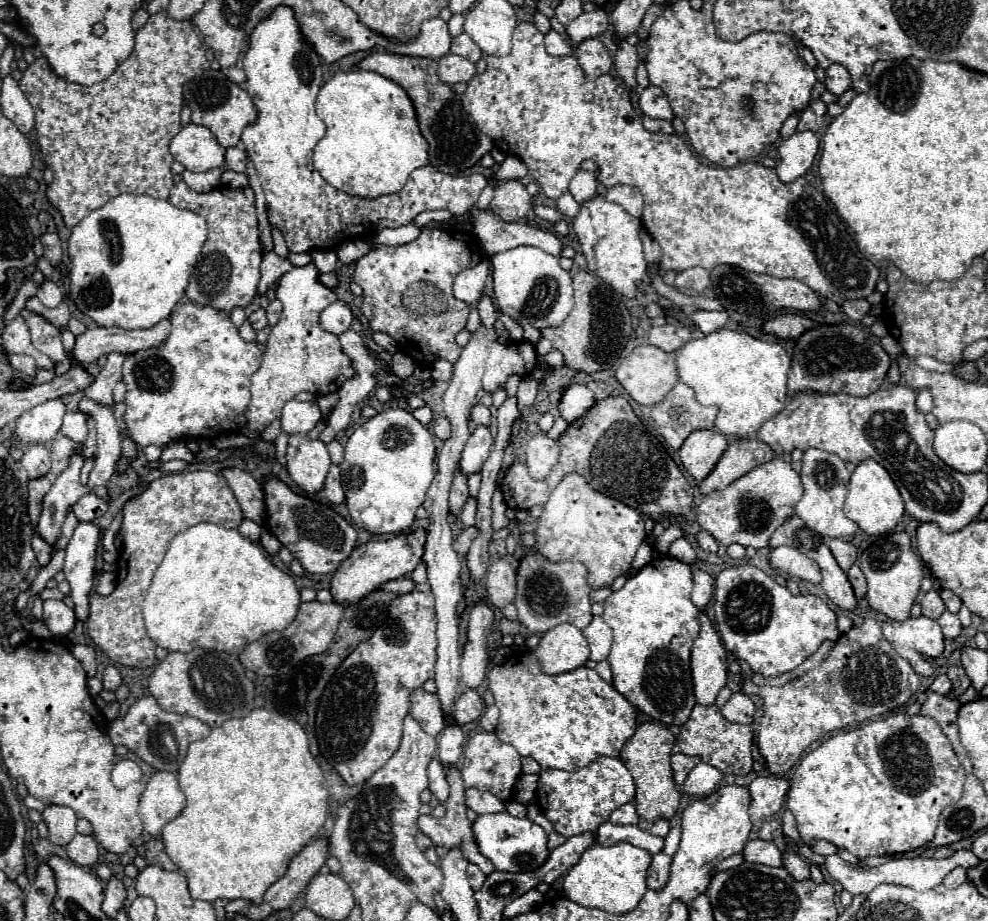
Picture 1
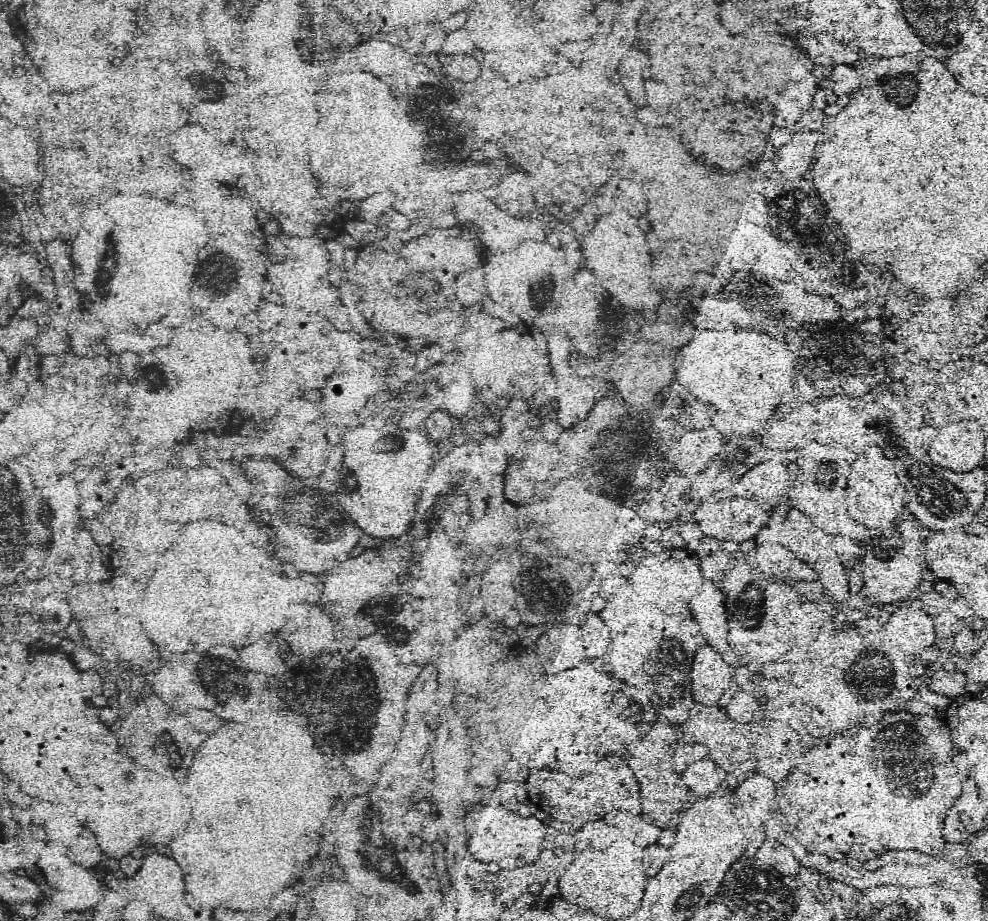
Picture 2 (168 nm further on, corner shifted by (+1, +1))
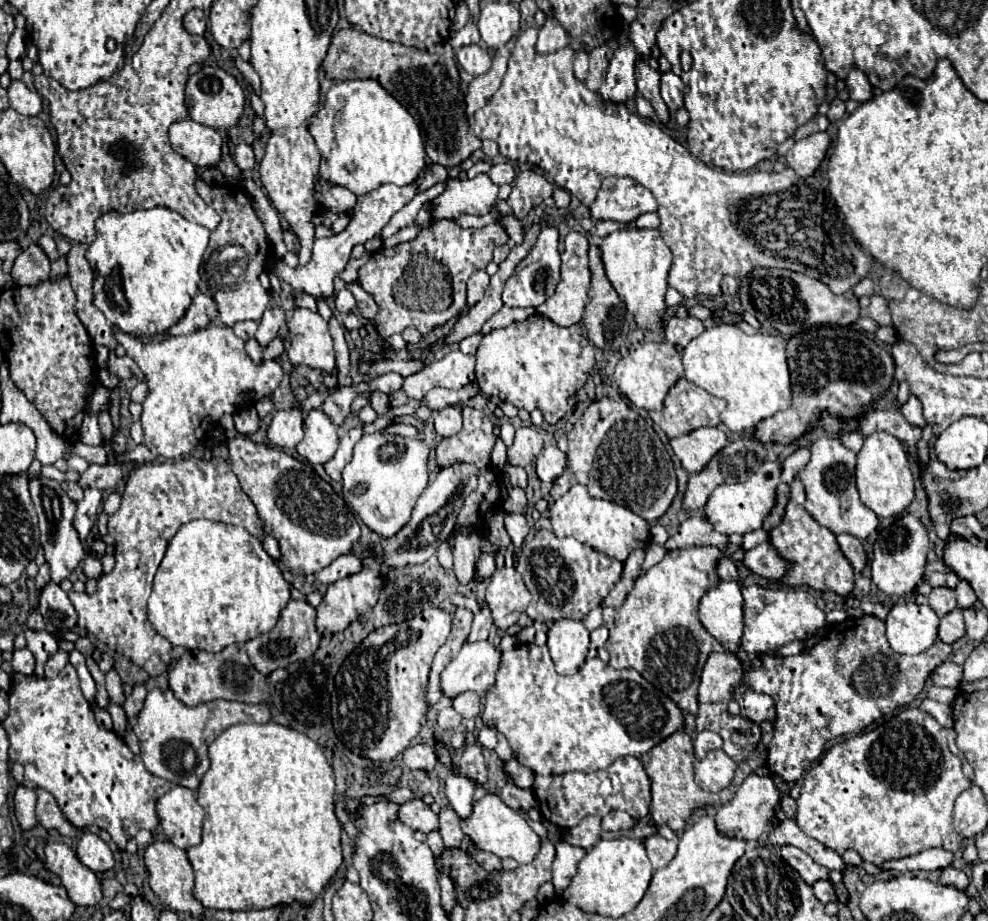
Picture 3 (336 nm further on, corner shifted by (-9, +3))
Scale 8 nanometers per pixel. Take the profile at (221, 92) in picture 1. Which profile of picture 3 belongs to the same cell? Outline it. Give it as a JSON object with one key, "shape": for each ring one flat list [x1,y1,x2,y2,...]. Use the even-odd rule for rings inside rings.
{"shape":[[203,66,197,74,189,76,187,88,185,88,185,102,191,114,191,120,211,126,215,130,229,130,237,126,243,106,245,106,245,92,239,86,239,82,227,74,223,68,213,68,213,66]]}

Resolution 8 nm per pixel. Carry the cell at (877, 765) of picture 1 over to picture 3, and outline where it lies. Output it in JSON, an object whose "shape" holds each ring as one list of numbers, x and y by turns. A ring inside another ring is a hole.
{"shape":[[903,708,883,726,831,746,803,778,795,816,795,820,799,818,799,828,837,854,853,848,863,860,877,866,925,848,957,852,963,838,951,824,953,804,971,782,963,776,961,760,947,748,945,734,945,728,939,728,929,714,919,712,919,708]]}

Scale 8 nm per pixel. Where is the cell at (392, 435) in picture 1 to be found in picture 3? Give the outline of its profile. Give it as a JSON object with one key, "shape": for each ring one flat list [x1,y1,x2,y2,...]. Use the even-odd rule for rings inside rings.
{"shape":[[385,432,365,434,353,452,353,460,343,470,343,498,347,506,359,514,359,518,377,534,391,538,395,536,411,518,411,510,415,506,417,496,425,490,429,480,429,446,421,438,403,438]]}

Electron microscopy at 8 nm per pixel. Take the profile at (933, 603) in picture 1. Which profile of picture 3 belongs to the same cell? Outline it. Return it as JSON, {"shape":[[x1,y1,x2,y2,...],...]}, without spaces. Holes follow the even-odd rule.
{"shape":[[933,588,929,594,929,606,937,612,937,616,945,616,947,612,957,608,955,602,955,590,951,588]]}

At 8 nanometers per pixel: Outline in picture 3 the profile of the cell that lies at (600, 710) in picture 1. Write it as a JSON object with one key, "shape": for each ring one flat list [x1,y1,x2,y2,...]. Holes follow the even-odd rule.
{"shape":[[519,644,503,652,503,660,495,678,495,688,485,698,483,722,503,732,515,758,531,768,535,774,565,774,565,772,595,772,607,768,621,756,641,758,655,744,671,736,683,726,683,712,677,704,647,682,635,670,615,670,601,658,587,658,587,662,573,676,555,672,545,646]]}

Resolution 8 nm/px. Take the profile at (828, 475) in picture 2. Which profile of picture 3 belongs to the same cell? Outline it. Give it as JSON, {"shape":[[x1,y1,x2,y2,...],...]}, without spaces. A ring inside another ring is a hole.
{"shape":[[825,436,811,444,811,460,799,472,799,478,807,492,805,508,821,526,829,528,833,534,845,532,865,540,871,532,877,530,879,518,859,500,855,486,855,462,857,456,849,448,845,448,839,438]]}

